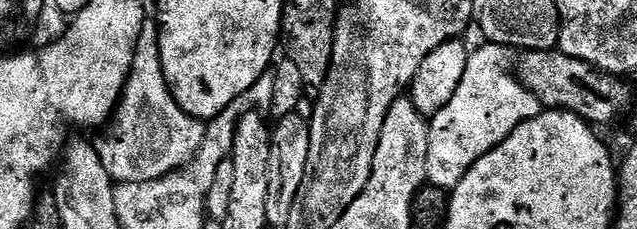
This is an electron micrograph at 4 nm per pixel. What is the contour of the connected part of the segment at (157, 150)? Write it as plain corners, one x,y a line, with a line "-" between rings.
148,18
144,22
130,67
130,77
102,134
102,141
96,144
100,162
104,162
104,170
108,170
118,184
152,182
156,178
170,176
187,167
204,142
206,124
180,110
166,84
164,66
160,62
157,19

